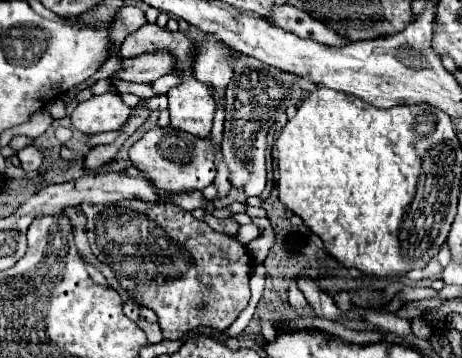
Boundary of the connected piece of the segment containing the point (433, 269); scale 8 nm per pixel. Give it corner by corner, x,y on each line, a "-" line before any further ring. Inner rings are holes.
432,258
426,268
422,270
422,278
440,278
442,276
442,266
438,262
438,258

